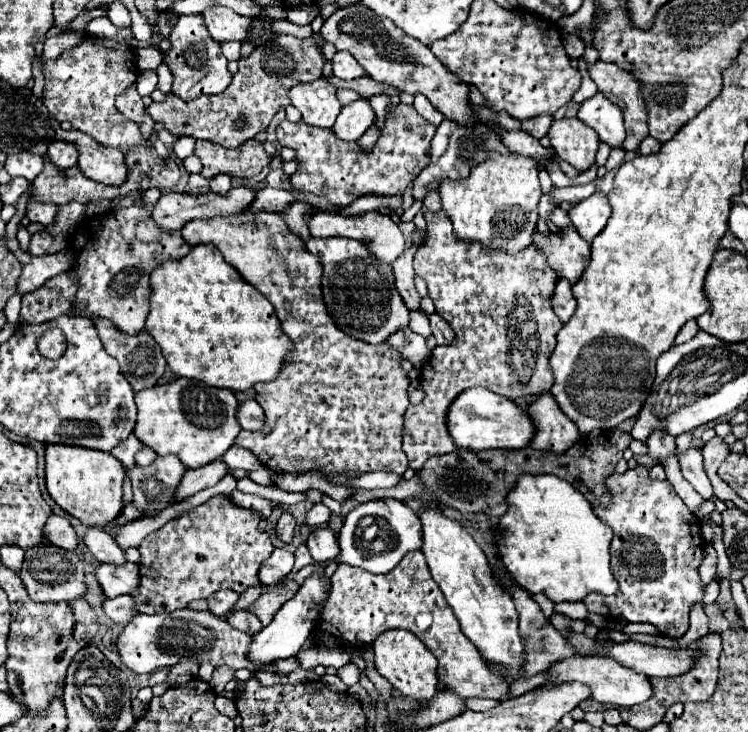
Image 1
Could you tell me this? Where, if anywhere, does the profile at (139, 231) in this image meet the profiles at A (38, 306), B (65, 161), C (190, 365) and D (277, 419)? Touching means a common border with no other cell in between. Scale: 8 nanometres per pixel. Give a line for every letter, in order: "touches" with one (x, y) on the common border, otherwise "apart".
A: touches (75, 290)
B: apart
C: touches (149, 282)
D: touches (184, 238)

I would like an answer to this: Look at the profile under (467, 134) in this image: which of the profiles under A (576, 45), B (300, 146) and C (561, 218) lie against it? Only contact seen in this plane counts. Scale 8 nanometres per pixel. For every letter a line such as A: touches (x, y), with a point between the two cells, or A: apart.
A: apart
B: touches (430, 154)
C: apart

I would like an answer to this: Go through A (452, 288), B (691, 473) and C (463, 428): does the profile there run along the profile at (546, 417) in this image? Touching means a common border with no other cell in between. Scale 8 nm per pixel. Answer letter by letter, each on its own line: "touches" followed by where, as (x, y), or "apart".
A: touches (540, 394)
B: apart
C: touches (534, 425)

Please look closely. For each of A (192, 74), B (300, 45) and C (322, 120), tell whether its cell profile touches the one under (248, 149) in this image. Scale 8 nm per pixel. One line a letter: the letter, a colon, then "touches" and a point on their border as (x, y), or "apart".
A: apart
B: touches (222, 145)
C: apart

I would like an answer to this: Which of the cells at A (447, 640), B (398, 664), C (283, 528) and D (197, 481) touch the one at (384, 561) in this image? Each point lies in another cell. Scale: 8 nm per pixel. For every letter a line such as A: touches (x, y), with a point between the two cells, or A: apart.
A: touches (379, 573)
B: apart
C: apart
D: apart

